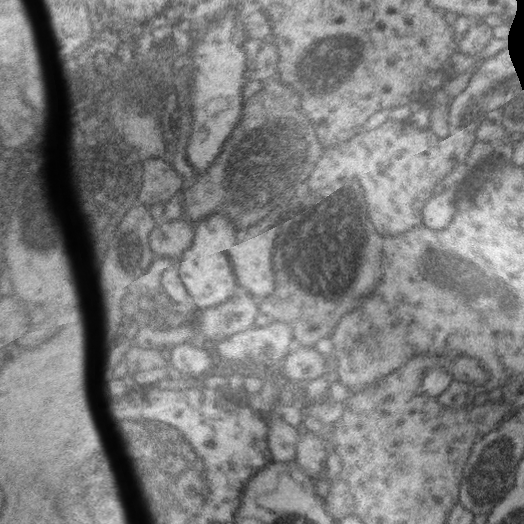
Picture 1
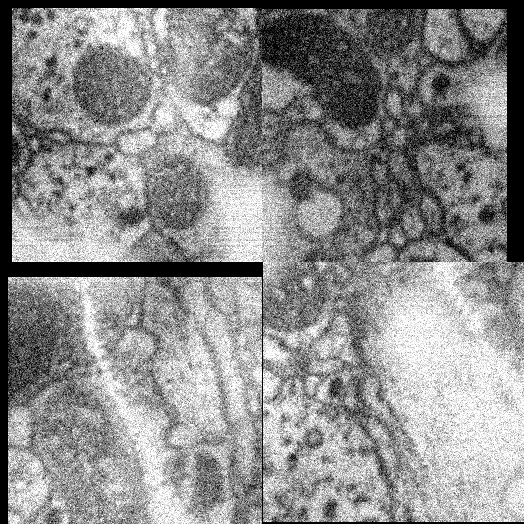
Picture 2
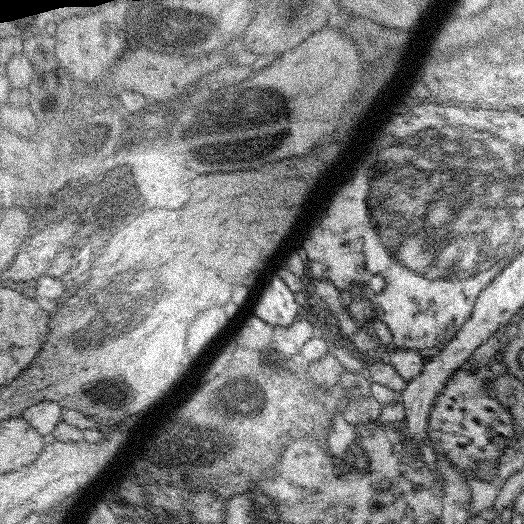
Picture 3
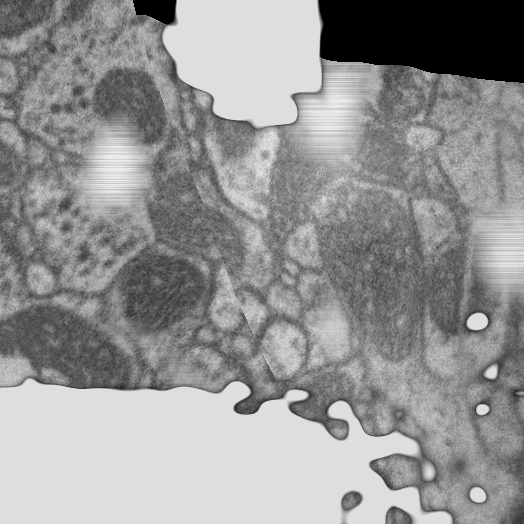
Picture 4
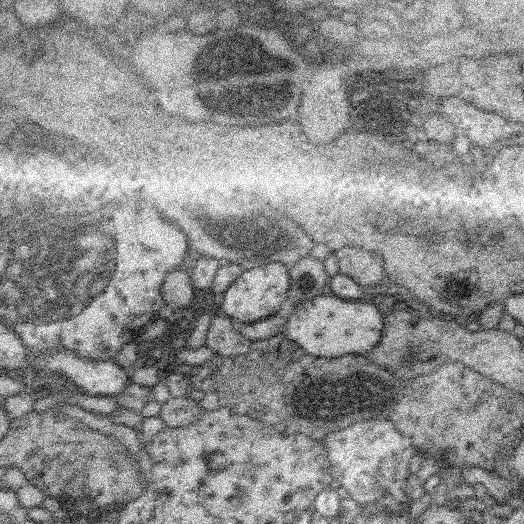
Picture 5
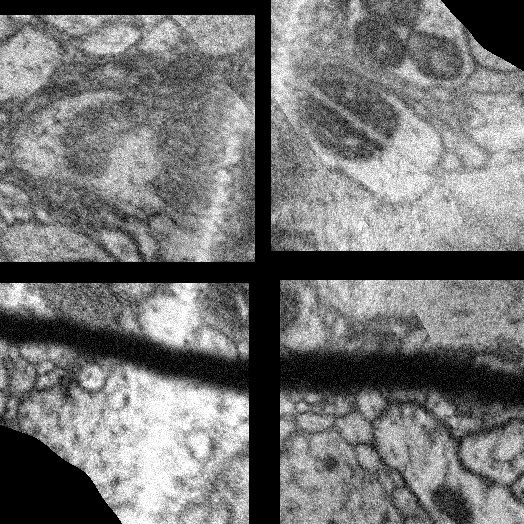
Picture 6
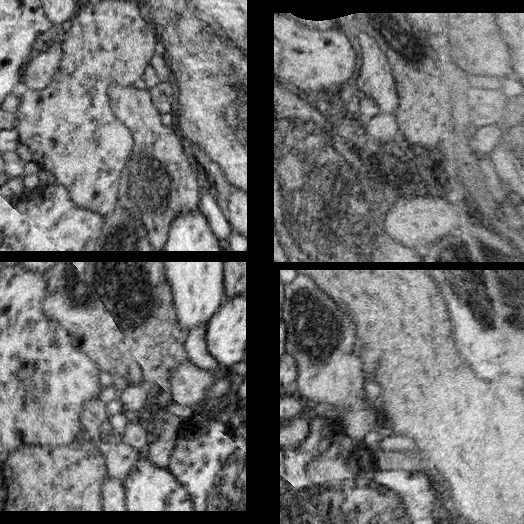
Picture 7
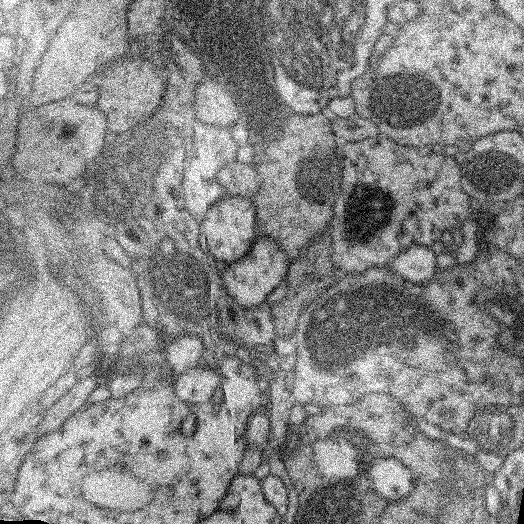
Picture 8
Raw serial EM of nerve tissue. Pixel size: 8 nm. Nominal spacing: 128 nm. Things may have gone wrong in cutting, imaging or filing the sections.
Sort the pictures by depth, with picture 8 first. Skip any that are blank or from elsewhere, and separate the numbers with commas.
8, 2, 4, 1, 6, 7, 5, 3

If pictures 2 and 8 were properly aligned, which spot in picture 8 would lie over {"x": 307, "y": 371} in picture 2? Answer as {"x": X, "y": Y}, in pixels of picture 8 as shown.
{"x": 161, "y": 355}

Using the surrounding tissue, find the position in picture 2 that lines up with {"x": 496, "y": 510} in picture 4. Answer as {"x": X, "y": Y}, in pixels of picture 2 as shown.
{"x": 489, "y": 391}

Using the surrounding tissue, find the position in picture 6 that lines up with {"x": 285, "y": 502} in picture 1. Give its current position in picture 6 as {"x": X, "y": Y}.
{"x": 418, "y": 458}

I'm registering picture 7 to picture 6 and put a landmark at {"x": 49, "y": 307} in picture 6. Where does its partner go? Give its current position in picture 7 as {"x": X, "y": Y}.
{"x": 120, "y": 172}

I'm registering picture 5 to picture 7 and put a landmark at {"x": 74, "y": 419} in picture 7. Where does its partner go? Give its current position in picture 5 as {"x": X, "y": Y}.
{"x": 170, "y": 426}

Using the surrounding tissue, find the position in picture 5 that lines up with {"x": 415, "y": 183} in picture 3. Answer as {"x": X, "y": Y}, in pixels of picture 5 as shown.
{"x": 74, "y": 229}

